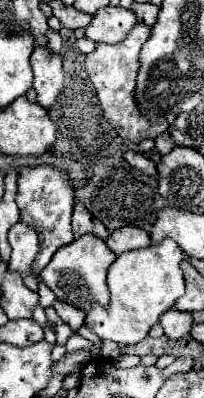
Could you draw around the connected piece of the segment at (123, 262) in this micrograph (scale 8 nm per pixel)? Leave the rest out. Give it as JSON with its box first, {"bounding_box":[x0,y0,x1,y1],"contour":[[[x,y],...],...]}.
{"bounding_box":[87,238,185,344],"contour":[[[165,238],[161,244],[151,244],[149,248],[131,250],[113,262],[109,268],[107,284],[111,292],[109,308],[93,306],[93,310],[87,316],[87,326],[103,340],[113,340],[117,344],[137,344],[141,342],[151,326],[171,310],[185,294],[183,284],[183,272],[181,272],[183,252],[175,240]]]}

